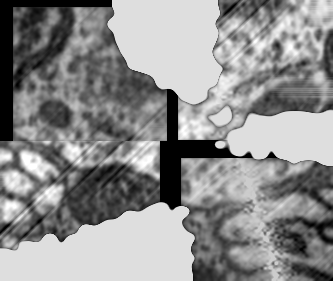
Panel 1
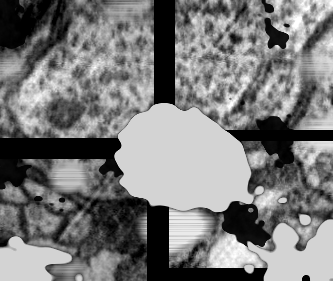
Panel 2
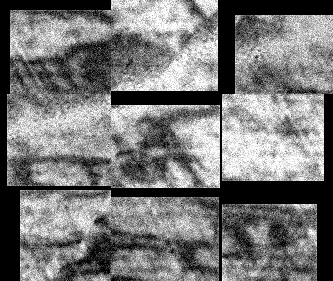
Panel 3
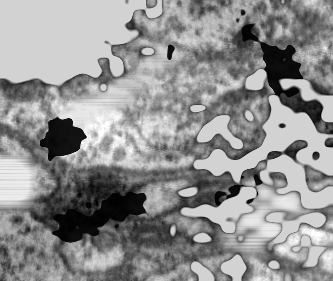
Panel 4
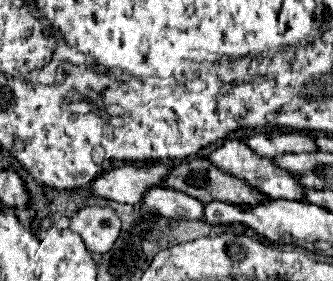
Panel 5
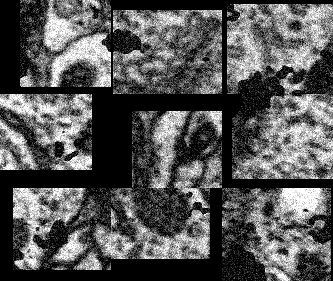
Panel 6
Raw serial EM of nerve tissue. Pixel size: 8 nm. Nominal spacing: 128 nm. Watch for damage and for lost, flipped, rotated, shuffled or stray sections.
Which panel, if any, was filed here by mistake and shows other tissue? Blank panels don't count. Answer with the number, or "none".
3

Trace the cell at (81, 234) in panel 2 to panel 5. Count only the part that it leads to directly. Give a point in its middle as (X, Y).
(6, 189)

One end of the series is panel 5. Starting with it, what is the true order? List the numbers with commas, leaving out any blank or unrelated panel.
5, 4, 1, 6, 2

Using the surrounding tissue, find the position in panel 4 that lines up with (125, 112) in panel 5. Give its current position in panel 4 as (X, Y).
(135, 97)

